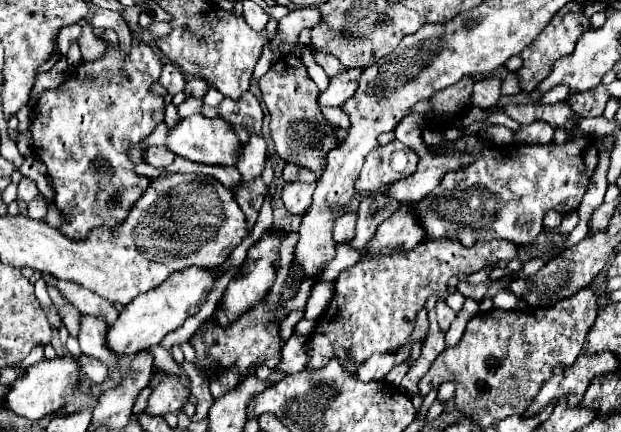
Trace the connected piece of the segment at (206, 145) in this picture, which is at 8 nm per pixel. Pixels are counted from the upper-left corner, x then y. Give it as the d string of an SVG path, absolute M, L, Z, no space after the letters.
M194 114L190 118L182 118L176 126L168 128L164 148L190 162L200 162L210 166L232 166L240 154L240 140L236 138L228 122L224 122L222 118L204 118L202 114Z

